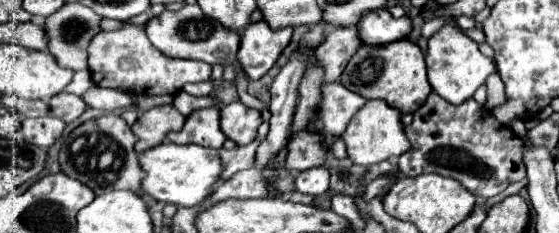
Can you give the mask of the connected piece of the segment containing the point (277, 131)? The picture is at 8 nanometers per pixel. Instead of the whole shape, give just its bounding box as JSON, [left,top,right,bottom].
[256,52,308,166]

